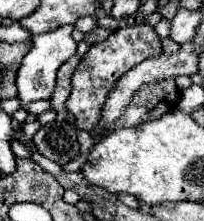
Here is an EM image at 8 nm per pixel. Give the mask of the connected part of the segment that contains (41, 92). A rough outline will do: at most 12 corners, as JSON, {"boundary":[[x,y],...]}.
{"boundary":[[73,26],[37,34],[17,70],[19,100],[51,100],[77,52]]}

